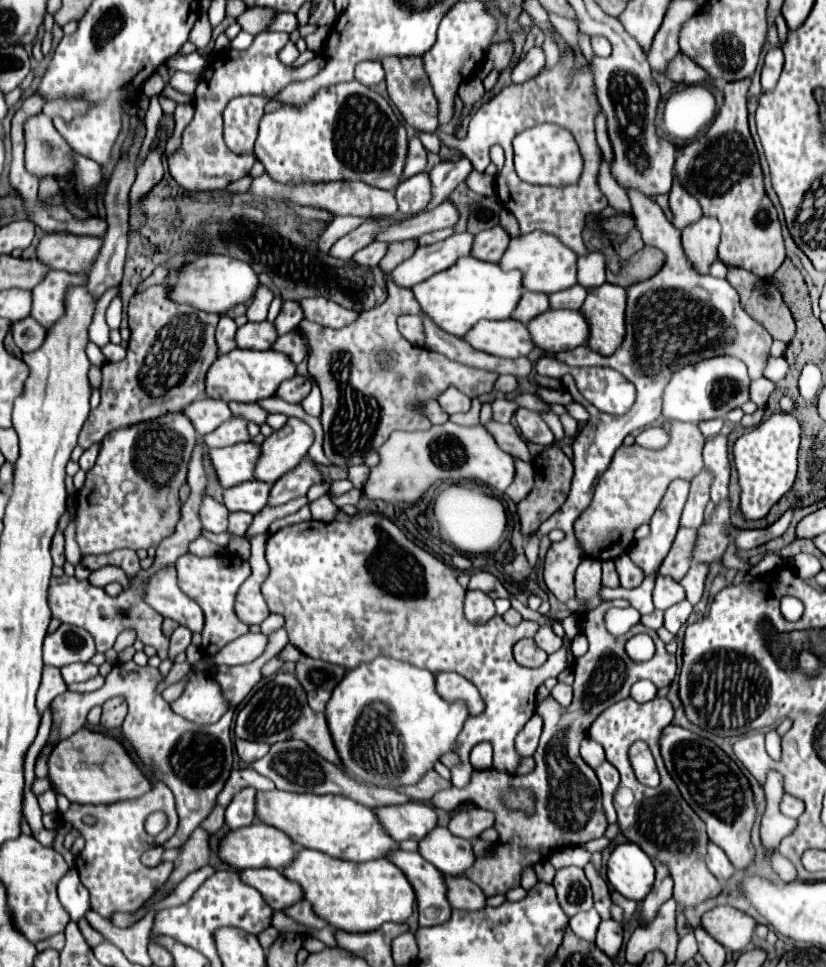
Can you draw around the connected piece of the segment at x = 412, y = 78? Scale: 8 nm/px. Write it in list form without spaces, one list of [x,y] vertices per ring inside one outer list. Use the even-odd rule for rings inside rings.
[[[388,57],[382,59],[384,71],[386,71],[386,85],[388,95],[402,113],[404,121],[412,125],[416,131],[434,133],[438,129],[438,103],[436,95],[432,91],[432,85],[428,83],[428,73],[424,71],[424,59],[422,57]]]

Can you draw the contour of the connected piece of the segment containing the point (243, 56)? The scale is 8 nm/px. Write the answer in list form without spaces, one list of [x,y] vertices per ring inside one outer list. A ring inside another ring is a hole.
[[[264,31],[258,33],[248,51],[224,51],[220,53],[202,73],[196,99],[194,99],[194,119],[182,133],[180,151],[168,159],[170,175],[188,191],[224,189],[228,183],[244,177],[254,165],[254,155],[232,153],[222,139],[222,111],[226,103],[240,95],[264,95],[272,97],[282,87],[292,81],[314,77],[324,67],[324,57],[316,55],[312,61],[292,71],[278,61],[278,51],[288,41],[288,33]]]

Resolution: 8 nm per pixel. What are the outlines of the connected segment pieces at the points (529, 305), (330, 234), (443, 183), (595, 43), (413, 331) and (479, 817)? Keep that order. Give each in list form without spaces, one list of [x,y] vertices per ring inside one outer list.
[[[524,291],[516,311],[512,313],[512,319],[520,319],[522,323],[530,323],[534,317],[546,313],[550,309],[550,301],[548,295],[544,293],[532,293],[532,291]]]
[[[348,215],[348,217],[334,217],[334,221],[328,223],[328,227],[326,227],[324,233],[322,233],[320,247],[330,249],[340,237],[344,237],[346,233],[354,231],[356,227],[360,227],[364,221],[368,221],[368,219],[366,219],[366,217],[354,217],[354,215]]]
[[[462,156],[458,161],[442,161],[438,163],[428,175],[432,179],[432,199],[426,207],[426,211],[436,209],[440,203],[448,199],[448,195],[456,189],[458,183],[462,183],[468,173],[472,171],[472,163]]]
[[[592,37],[592,49],[598,57],[608,57],[612,53],[612,45],[604,37]]]
[[[400,315],[398,317],[398,331],[404,339],[408,339],[412,345],[424,345],[424,327],[420,315]]]
[[[474,807],[474,809],[468,811],[468,813],[458,813],[458,815],[454,815],[452,821],[450,821],[450,825],[448,825],[448,829],[450,829],[456,837],[472,839],[472,837],[480,835],[484,829],[492,827],[492,825],[494,825],[494,813]]]

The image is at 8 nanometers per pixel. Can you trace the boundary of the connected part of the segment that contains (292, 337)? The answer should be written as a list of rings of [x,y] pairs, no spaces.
[[[294,329],[286,335],[282,335],[274,345],[272,349],[276,351],[284,351],[296,365],[308,357],[308,337],[304,335],[304,331],[300,329]]]

